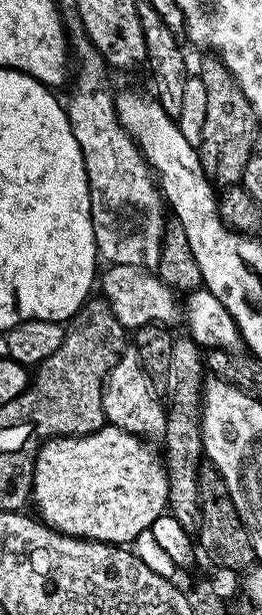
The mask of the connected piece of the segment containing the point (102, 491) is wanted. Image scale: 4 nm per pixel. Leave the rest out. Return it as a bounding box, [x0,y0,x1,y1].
[32,425,168,545]

